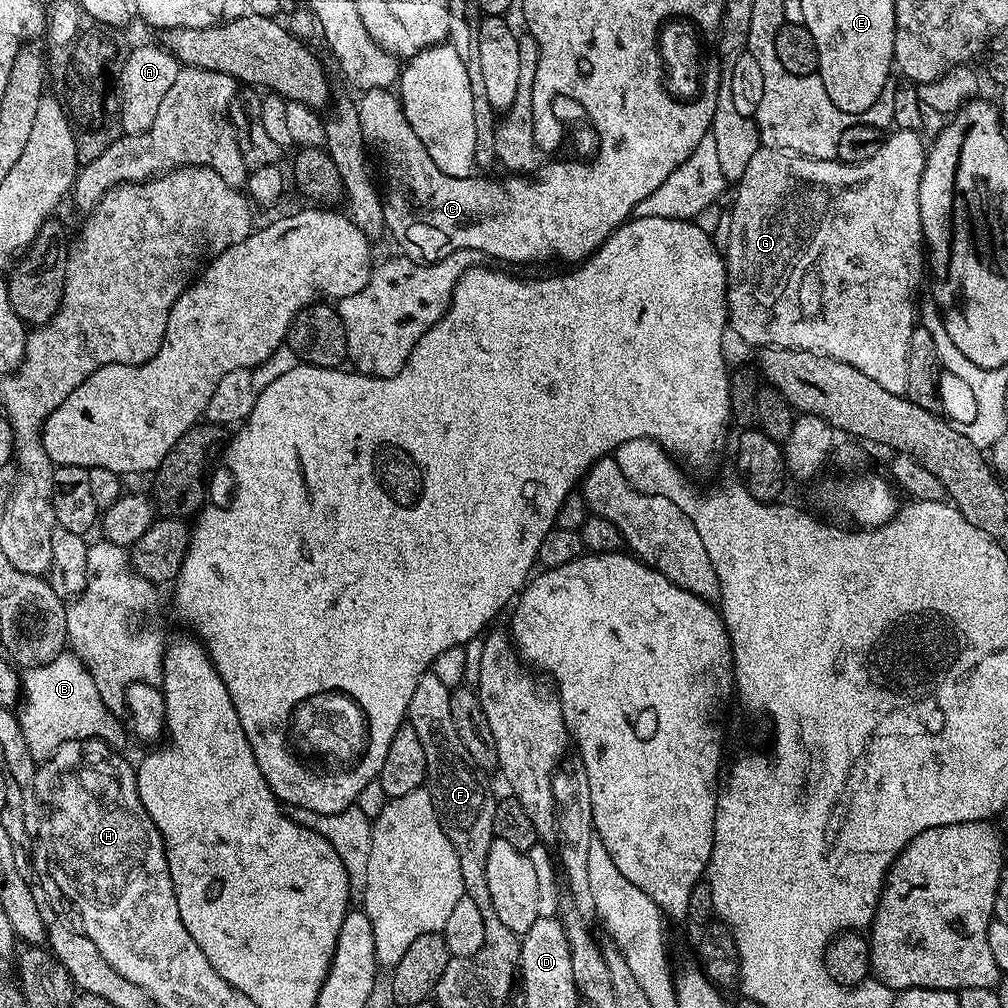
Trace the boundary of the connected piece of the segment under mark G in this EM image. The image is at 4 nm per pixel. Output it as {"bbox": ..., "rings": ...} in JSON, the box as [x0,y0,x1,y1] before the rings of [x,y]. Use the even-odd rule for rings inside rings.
{"bbox":[726,131,926,396],"rings":[[[919,131],[915,132],[896,132],[892,137],[885,139],[880,145],[878,154],[861,164],[845,164],[839,159],[834,160],[811,160],[805,156],[794,156],[786,152],[773,152],[772,149],[761,147],[759,152],[750,158],[742,178],[735,185],[736,197],[732,200],[732,221],[728,224],[728,252],[726,248],[726,267],[728,270],[728,323],[731,331],[736,331],[748,344],[756,344],[757,349],[762,348],[793,348],[803,352],[817,352],[820,356],[829,356],[838,362],[846,362],[854,366],[854,370],[862,370],[866,378],[874,378],[878,386],[890,390],[896,396],[903,396],[906,390],[906,362],[908,361],[908,351],[910,350],[910,334],[918,320],[918,308],[914,301],[917,299],[916,287],[920,284],[920,275],[926,272],[926,245],[924,243],[924,231],[920,221],[920,207],[918,206],[918,186],[922,178],[924,169],[924,157],[926,155],[926,144]]]}

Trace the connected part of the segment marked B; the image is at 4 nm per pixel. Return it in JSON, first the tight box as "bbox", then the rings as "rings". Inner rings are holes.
{"bbox":[18,654,130,762],"rings":[[[61,654],[54,662],[46,662],[27,673],[26,695],[18,715],[22,734],[26,734],[26,746],[30,746],[30,754],[38,762],[47,760],[54,749],[71,740],[105,740],[117,750],[123,749],[123,744],[130,740],[122,720],[106,708],[98,696],[94,678],[75,654]]]}

